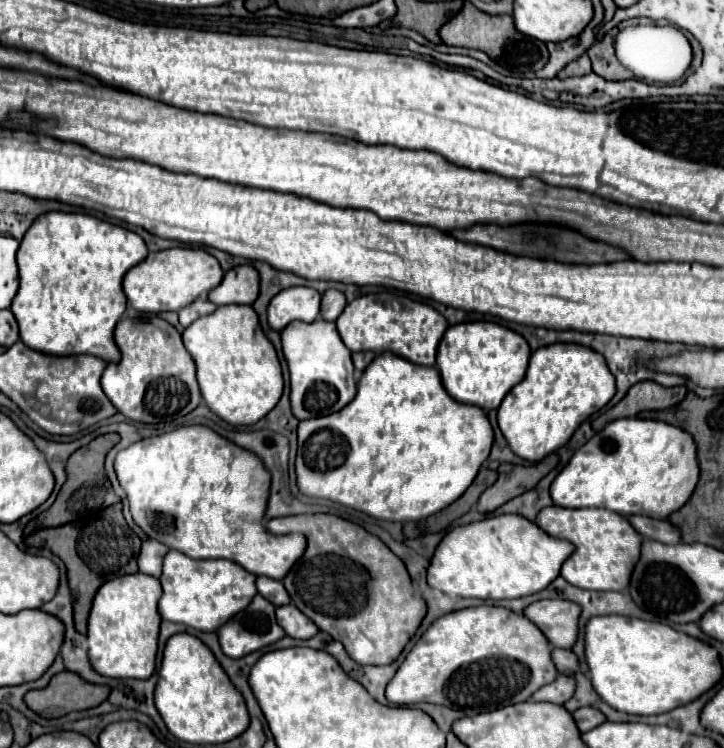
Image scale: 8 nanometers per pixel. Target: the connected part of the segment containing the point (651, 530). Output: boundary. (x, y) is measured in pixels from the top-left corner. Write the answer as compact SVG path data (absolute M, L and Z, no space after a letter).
M629 516L627 520L645 538L659 540L663 544L679 544L681 542L679 530L673 524L669 524L667 520L655 520L649 516Z

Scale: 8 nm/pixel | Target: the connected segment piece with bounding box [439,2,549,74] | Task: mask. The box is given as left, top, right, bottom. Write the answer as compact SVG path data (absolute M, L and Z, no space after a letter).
M465 2L463 8L459 10L459 14L455 14L447 24L441 26L439 36L441 36L443 44L447 44L447 46L463 46L463 48L481 50L491 60L495 60L499 66L503 66L505 70L515 72L515 74L535 72L535 70L543 68L545 62L549 60L547 46L535 38L529 38L529 36L517 32L513 26L513 18L509 14L491 16L491 14L477 10L471 2Z

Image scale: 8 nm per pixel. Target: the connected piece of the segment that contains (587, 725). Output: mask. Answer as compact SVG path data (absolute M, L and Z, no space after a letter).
M585 706L585 708L575 710L573 718L575 718L575 724L577 724L579 732L589 732L591 728L595 728L595 726L605 722L605 716L593 706Z

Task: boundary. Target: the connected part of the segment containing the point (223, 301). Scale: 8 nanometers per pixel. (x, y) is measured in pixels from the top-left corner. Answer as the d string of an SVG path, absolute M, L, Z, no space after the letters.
M237 266L231 268L223 282L209 292L209 300L215 306L243 304L251 306L259 296L259 274L253 266Z

